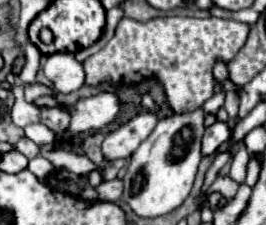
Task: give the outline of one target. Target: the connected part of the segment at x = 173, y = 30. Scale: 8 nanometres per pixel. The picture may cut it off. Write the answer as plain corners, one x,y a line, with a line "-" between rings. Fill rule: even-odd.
124,17
104,49
84,61
86,83
90,87
96,87
104,81
110,85
136,85
142,79
154,77
162,85
174,113
192,113
214,95
214,65
218,61
230,63
234,59
248,37
248,29
250,27
244,23
216,17
154,17
143,24

